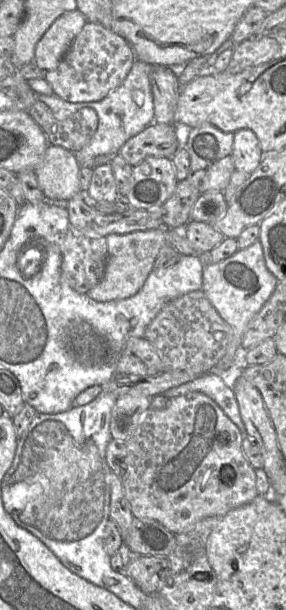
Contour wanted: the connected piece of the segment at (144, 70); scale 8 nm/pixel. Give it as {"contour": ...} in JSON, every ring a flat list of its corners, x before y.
{"contour":[[136,60,123,83,100,101,72,103,56,95,38,95,38,99,51,109,55,118,59,121,68,119,74,112,83,107,91,108,97,113,98,127,96,132,82,149,74,153,80,166,88,166,97,156,107,153,119,154,120,148,129,138,155,122,154,103,149,81,152,67,147,63]]}

